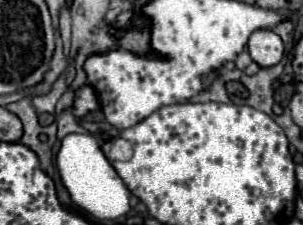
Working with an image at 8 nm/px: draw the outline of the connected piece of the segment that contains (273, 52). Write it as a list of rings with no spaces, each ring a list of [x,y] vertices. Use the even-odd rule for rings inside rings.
[[[258,29],[248,39],[248,53],[260,67],[274,67],[284,55],[284,43],[272,29]]]

